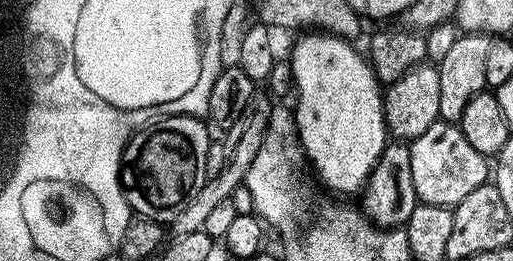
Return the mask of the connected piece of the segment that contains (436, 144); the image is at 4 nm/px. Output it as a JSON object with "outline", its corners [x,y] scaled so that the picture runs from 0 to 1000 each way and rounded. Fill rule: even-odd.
{"outline":[[[852,471],[834,510],[821,517],[809,556],[799,559],[797,670],[805,670],[805,732],[817,782],[885,805],[906,762],[906,747],[951,705],[953,617],[914,563],[914,533],[906,533],[897,498]]]}

